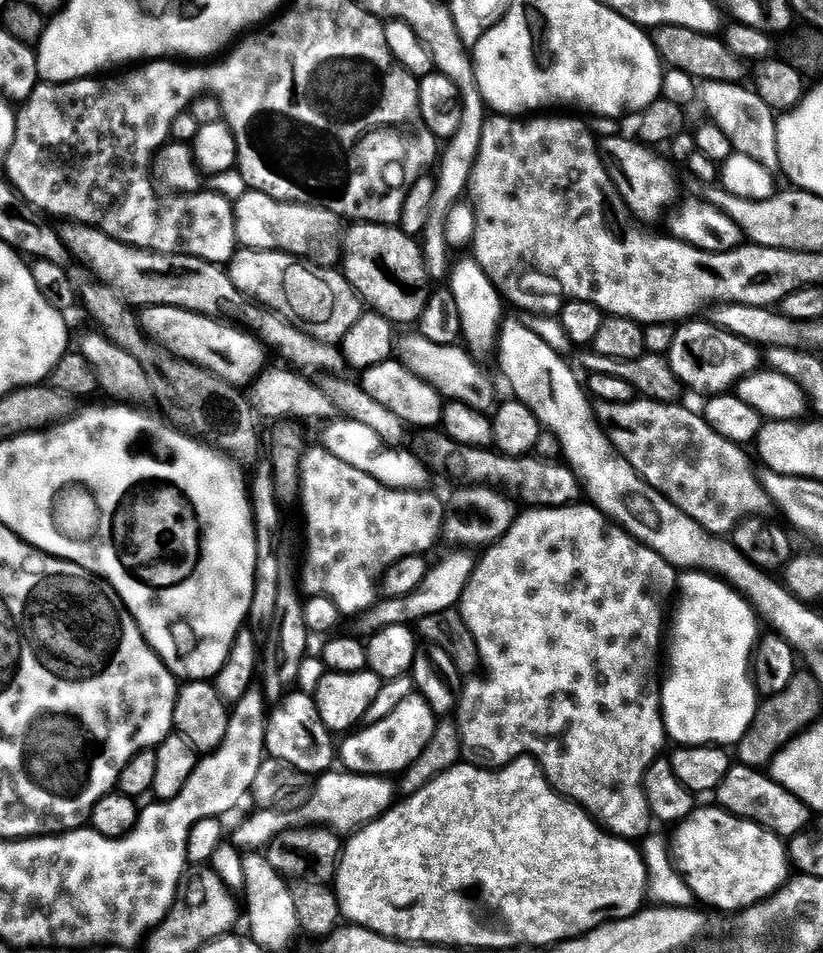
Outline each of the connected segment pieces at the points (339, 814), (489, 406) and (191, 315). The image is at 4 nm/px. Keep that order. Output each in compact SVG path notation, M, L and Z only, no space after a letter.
M329 770L323 773L309 789L307 800L296 809L259 809L230 832L230 842L244 852L254 852L264 847L280 833L294 828L321 827L337 834L360 831L374 819L372 803L376 792L372 789L373 777L360 776L357 772Z
M413 334L399 341L398 359L406 366L406 370L410 370L410 374L418 374L418 378L430 382L430 386L434 386L434 390L438 390L445 401L468 406L474 412L491 413L497 403L496 388L491 378L476 365L475 358L460 347L430 342L430 338Z
M150 306L139 309L138 315L146 335L163 348L210 370L210 374L238 389L247 389L269 367L270 353L261 340L227 320L215 320L178 306Z

